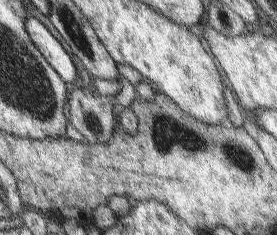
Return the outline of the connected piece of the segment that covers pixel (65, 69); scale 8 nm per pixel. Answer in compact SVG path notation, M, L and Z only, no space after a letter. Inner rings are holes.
M35 17L28 19L28 34L32 41L37 44L37 49L44 53L53 69L60 73L60 76L72 86L77 79L77 67L73 65L71 57L63 49L63 45L53 37L53 33Z

